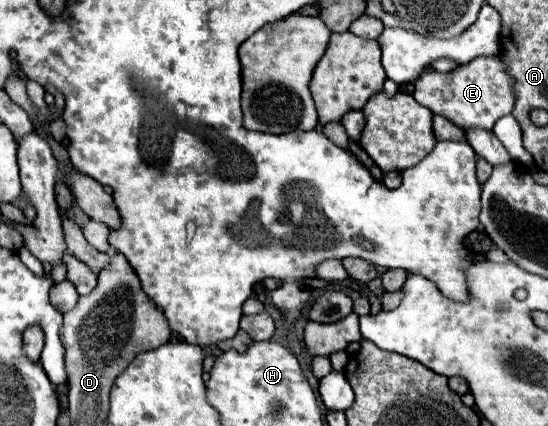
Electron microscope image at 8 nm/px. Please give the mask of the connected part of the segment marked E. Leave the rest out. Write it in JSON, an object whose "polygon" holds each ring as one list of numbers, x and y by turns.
{"polygon":[[500,56,478,58,466,66,458,66,448,74,440,74,436,70,426,70,414,82,414,100,426,106,432,114,440,114,448,118,462,130,480,128,492,132,498,118,506,116,514,108,514,94,510,90,512,78,506,74]]}

